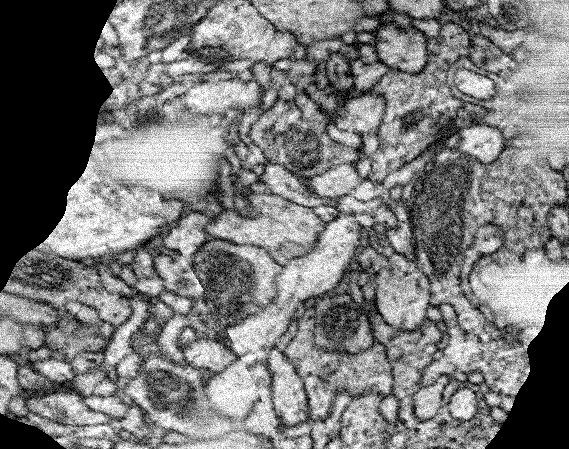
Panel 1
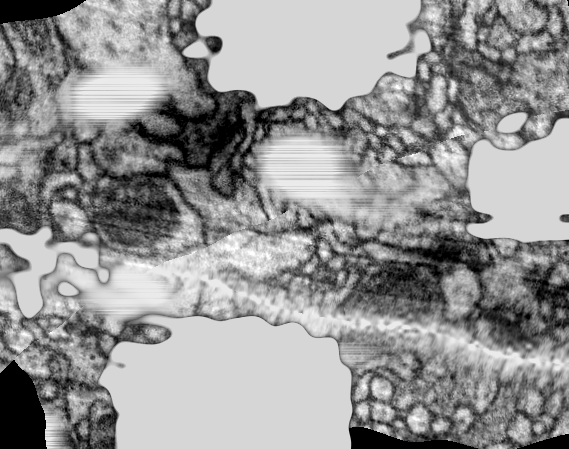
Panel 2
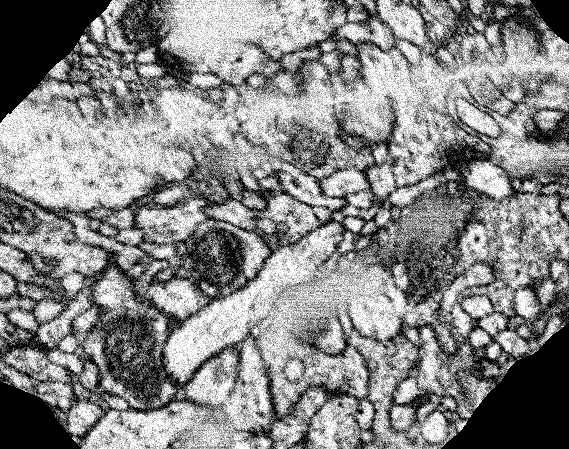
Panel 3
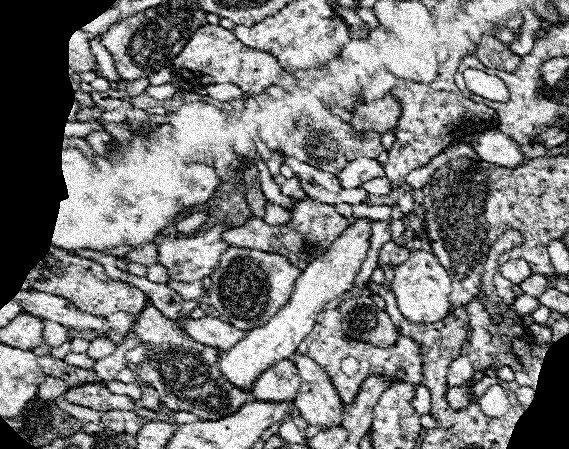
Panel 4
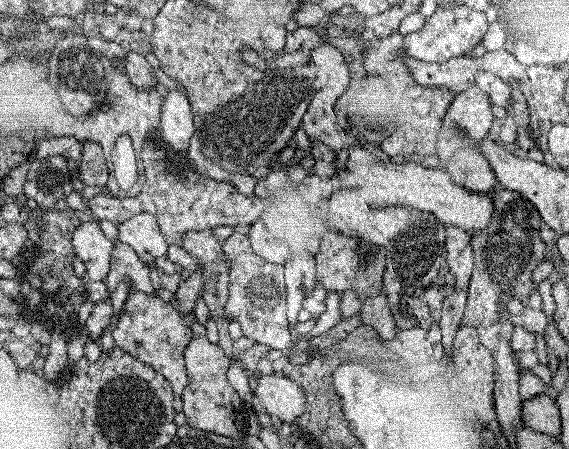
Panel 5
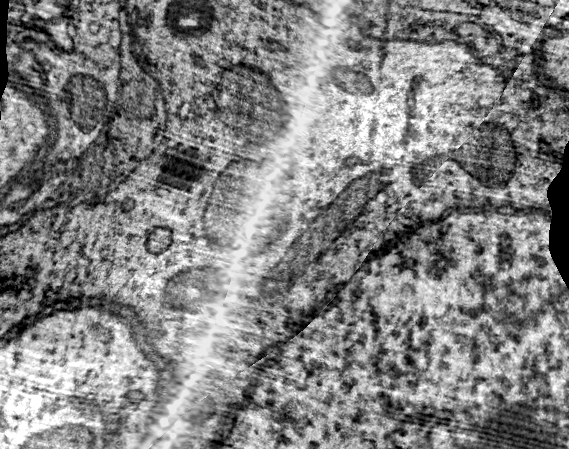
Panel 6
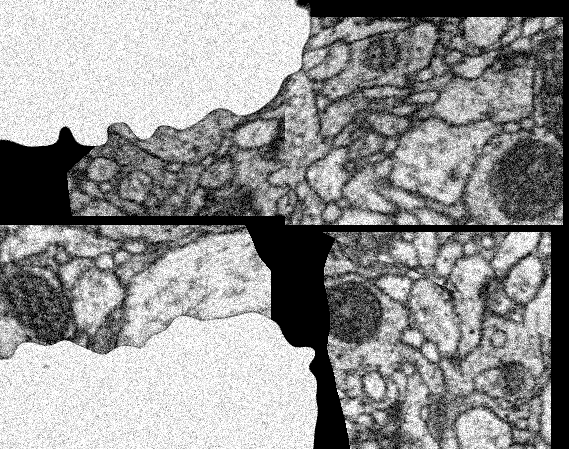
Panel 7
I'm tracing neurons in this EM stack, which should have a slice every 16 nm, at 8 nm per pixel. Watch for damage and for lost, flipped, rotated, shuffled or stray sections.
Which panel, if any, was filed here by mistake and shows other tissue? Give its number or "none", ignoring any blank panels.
6

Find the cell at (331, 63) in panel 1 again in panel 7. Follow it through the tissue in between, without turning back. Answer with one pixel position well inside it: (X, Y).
(389, 125)

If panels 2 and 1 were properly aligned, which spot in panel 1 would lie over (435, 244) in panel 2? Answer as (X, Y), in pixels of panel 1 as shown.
(434, 132)

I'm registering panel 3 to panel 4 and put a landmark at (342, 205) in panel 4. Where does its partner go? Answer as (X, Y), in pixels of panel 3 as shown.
(321, 208)

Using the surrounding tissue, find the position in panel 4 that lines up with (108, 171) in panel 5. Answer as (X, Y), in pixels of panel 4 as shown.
(487, 66)

